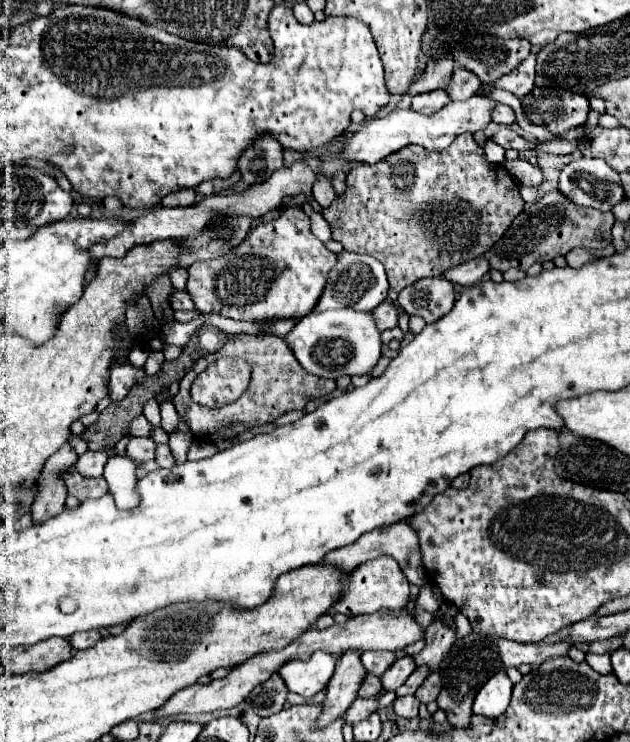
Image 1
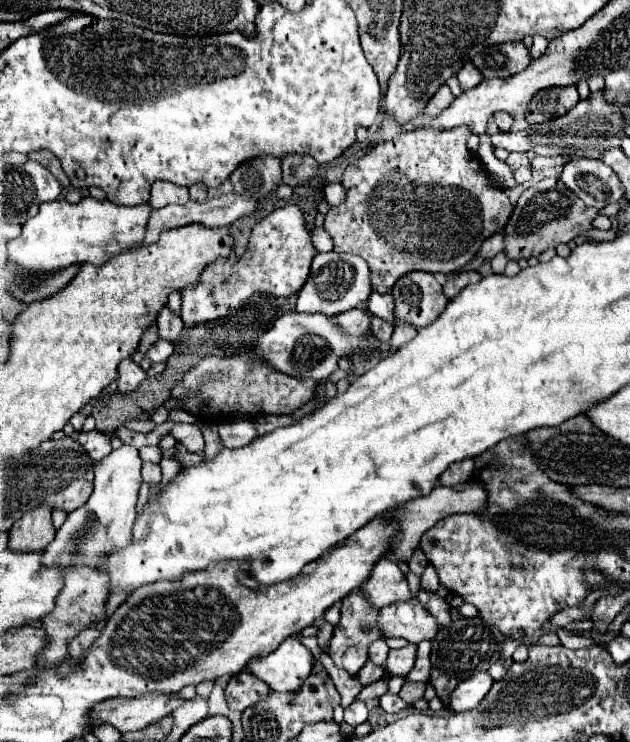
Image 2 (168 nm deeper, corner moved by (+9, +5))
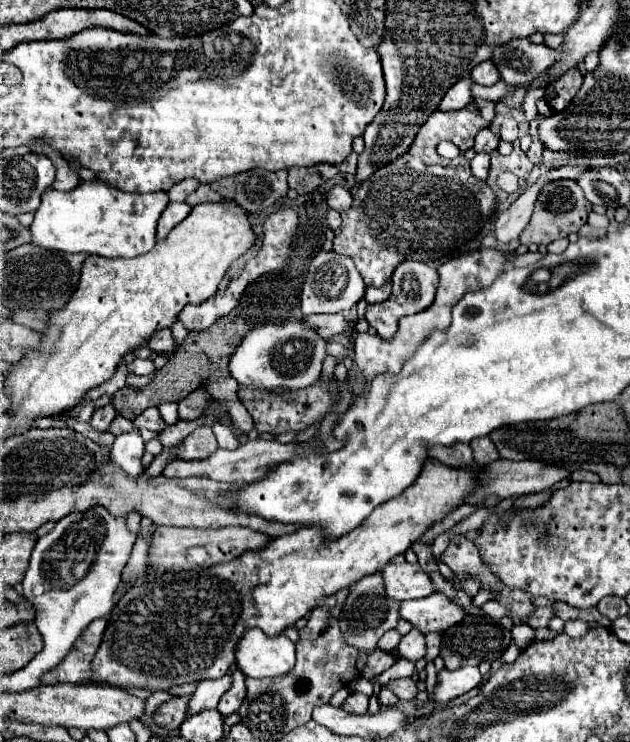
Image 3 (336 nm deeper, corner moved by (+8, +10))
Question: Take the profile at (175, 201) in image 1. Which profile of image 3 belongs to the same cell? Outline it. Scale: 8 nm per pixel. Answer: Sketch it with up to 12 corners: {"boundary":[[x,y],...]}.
{"boundary":[[195,178],[181,180],[167,196],[169,200],[185,200],[201,182]]}

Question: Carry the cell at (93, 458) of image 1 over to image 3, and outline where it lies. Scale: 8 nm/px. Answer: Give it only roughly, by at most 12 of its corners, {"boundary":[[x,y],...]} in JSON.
{"boundary":[[113,406],[95,410],[91,428],[97,432],[107,432],[115,410]]}

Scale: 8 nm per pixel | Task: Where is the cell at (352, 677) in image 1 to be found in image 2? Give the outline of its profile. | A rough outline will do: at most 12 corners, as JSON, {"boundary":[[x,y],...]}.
{"boundary":[[364,593],[342,599],[328,653],[350,675],[382,637]]}

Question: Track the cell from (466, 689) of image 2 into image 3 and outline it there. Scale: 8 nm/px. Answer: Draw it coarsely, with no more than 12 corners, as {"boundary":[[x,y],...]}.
{"boundary":[[477,666],[437,674],[435,702],[445,704],[481,686]]}

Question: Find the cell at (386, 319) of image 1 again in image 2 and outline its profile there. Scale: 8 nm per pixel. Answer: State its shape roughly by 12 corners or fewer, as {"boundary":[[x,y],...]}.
{"boundary":[[360,307],[332,317],[348,335],[368,333],[368,315]]}

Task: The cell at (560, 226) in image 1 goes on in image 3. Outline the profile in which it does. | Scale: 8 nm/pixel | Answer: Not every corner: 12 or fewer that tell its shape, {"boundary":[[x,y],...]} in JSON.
{"boundary":[[575,180],[541,188],[519,240],[547,246],[587,222]]}

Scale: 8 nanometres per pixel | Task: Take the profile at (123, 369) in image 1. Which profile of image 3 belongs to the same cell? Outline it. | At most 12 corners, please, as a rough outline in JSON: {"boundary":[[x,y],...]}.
{"boundary":[[135,358],[127,370],[145,376],[155,370],[153,360]]}

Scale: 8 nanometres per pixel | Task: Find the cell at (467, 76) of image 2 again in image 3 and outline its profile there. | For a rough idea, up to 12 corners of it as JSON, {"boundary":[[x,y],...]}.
{"boundary":[[485,60],[473,68],[471,80],[481,86],[499,82],[497,68]]}

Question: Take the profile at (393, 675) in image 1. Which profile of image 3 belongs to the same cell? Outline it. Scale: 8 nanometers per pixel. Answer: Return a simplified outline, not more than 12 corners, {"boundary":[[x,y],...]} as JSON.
{"boundary":[[417,630],[405,634],[397,656],[409,662],[425,656],[425,636]]}

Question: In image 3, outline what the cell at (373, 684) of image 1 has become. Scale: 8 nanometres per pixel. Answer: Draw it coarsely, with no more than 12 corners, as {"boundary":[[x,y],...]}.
{"boundary":[[375,650],[361,676],[373,680],[397,660],[395,654]]}

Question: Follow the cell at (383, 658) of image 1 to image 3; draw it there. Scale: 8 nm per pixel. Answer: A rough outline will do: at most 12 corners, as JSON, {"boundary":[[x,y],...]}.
{"boundary":[[387,630],[379,638],[383,652],[395,652],[399,638],[397,630]]}

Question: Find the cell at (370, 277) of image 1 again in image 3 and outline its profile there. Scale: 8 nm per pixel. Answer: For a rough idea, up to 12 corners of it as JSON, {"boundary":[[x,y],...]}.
{"boundary":[[321,250],[309,266],[301,312],[349,312],[365,282],[345,254]]}

